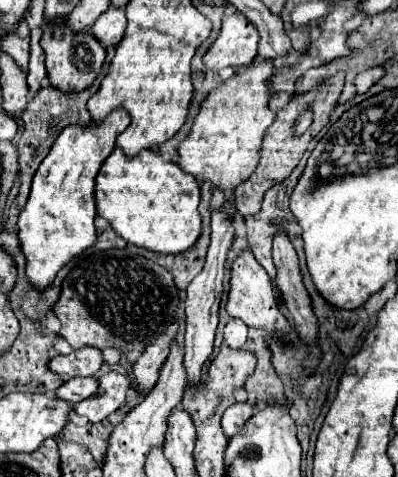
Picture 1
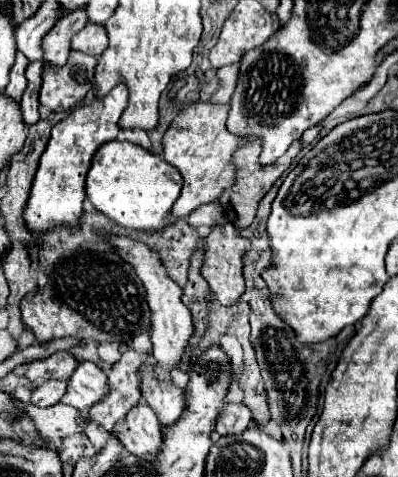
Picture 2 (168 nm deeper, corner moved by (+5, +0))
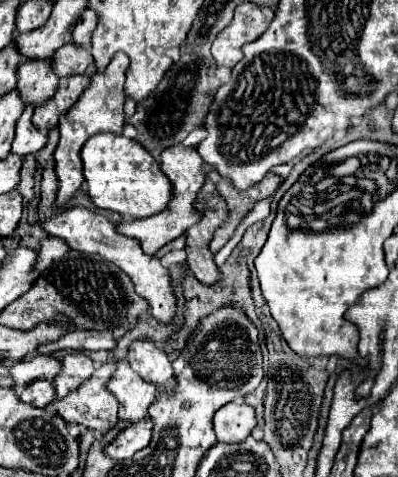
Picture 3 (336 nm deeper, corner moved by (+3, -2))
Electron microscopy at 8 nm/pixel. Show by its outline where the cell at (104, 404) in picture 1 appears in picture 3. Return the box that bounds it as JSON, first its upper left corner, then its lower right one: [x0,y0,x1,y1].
[53,353,95,399]

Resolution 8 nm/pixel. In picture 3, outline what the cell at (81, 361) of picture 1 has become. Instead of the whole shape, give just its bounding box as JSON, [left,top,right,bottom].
[9,355,61,387]

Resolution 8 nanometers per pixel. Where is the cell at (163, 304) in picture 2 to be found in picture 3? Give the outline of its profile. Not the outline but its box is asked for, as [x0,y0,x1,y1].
[43,205,175,321]

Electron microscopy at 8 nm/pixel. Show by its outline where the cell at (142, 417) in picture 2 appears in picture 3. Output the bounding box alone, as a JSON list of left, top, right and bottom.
[107,357,157,421]

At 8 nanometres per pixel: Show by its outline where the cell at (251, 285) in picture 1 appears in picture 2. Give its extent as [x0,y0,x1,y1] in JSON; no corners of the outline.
[203,223,251,307]

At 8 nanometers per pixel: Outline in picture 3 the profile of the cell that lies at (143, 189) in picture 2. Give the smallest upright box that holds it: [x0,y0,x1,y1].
[81,133,171,219]

